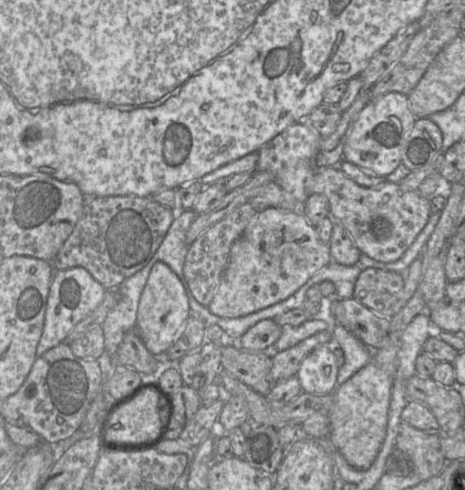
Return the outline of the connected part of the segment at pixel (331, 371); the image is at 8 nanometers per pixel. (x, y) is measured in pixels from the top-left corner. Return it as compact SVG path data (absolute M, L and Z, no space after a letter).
M319 346L304 358L296 376L303 392L326 395L338 386L338 370L331 346Z

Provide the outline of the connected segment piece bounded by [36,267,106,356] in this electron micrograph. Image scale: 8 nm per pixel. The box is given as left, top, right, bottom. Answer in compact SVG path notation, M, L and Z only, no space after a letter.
M83 267L55 271L47 299L44 326L36 354L40 356L65 341L70 331L103 301L106 289Z

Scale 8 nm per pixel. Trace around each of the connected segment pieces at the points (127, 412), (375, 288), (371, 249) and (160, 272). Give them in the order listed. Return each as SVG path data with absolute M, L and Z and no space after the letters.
M147 388L130 402L115 409L105 424L102 434L103 443L137 444L156 437L159 430L157 400L156 391Z
M365 268L354 287L353 298L378 315L391 318L407 303L401 273Z
M339 167L317 169L305 181L308 195L323 194L330 203L330 216L351 234L357 248L370 258L390 263L398 260L422 231L431 216L430 200L417 191L404 191L398 183L375 187L355 183Z
M157 262L141 294L135 327L149 352L163 354L174 343L189 315L190 306L183 283L167 264Z

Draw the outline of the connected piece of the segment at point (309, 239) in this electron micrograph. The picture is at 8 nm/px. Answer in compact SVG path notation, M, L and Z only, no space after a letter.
M299 210L258 211L231 246L228 265L207 308L223 318L249 315L287 299L331 261L329 243L319 239Z

